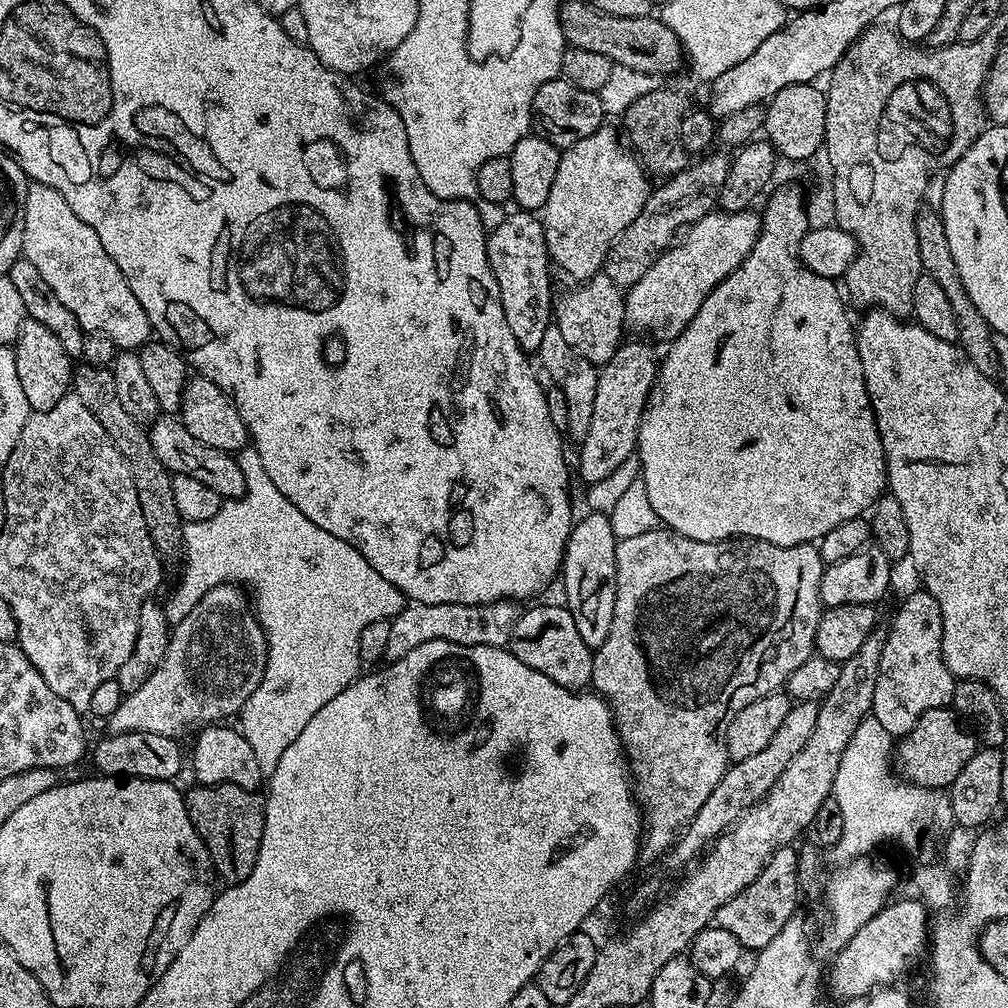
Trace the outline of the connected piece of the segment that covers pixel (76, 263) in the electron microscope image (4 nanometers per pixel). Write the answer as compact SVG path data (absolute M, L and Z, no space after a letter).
M29 183L24 196L22 246L23 259L34 262L46 286L50 286L62 306L78 318L85 333L100 331L120 350L139 350L149 343L153 335L152 323L146 318L146 310L142 310L142 302L134 298L134 290L130 290L126 278L122 278L122 270L114 266L114 258L102 250L98 234L74 214L58 190L50 190L45 184Z

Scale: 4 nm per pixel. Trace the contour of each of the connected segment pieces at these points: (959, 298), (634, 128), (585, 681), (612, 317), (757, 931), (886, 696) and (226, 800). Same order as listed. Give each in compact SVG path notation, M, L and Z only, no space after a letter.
M922 210L916 216L916 229L918 230L918 254L922 257L923 275L934 278L938 286L942 286L950 307L954 310L954 319L958 322L958 343L968 355L968 360L982 370L982 374L995 377L1001 371L1000 359L996 353L996 340L992 327L982 318L978 306L970 302L970 294L966 292L966 286L962 286L962 274L958 274L958 266L954 263L954 254L950 254L950 241L946 238L944 222L940 218L939 211Z
M663 86L651 88L646 94L642 94L642 98L638 98L623 109L625 132L623 135L626 137L627 147L644 165L644 171L649 177L667 178L688 167L690 156L680 141L680 127L682 118L686 118L689 110L690 103L688 104L687 98L682 93Z
M563 603L525 607L514 626L514 634L510 634L507 649L514 654L514 658L518 658L518 662L526 662L530 670L546 674L550 682L558 682L558 686L566 690L579 692L592 683L593 649L582 642L582 637L578 635L578 626L574 626L574 614L570 614Z
M603 274L592 276L589 280L577 283L575 287L573 292L566 293L561 300L559 297L554 308L554 327L562 330L562 338L566 338L566 342L570 342L570 346L582 358L594 365L603 366L610 362L610 358L614 358L625 339L625 293Z
M795 847L778 849L768 860L768 864L756 878L752 885L746 886L736 897L730 898L725 905L716 912L714 924L715 927L722 930L730 930L730 934L734 934L734 938L738 938L741 949L759 950L764 948L778 935L778 930L782 930L782 926L786 926L786 922L790 922L790 918L797 915L796 895L800 892L800 884L802 885L802 877L800 874L800 853Z
M927 590L912 592L900 604L900 609L892 616L892 628L887 629L888 637L882 646L878 686L874 686L874 702L870 713L893 738L901 738L914 729L922 714L935 708L951 705L957 677L946 666L942 654L942 614L938 602Z
M202 784L187 789L184 801L190 822L196 824L210 854L215 875L219 879L221 876L225 885L241 884L258 862L264 833L265 797L259 791L233 784Z

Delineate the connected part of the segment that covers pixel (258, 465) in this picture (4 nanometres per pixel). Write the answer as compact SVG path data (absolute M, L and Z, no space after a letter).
M249 446L240 449L238 459L246 478L243 496L223 501L222 518L183 525L184 569L180 572L180 581L177 582L172 597L164 604L164 613L169 625L174 626L178 622L182 622L182 618L186 618L186 614L190 614L190 610L194 610L194 606L198 606L200 599L210 590L217 588L219 584L243 586L250 593L251 599L254 601L254 611L260 625L264 627L264 637L268 639L268 665L262 674L262 682L258 682L258 690L254 690L254 694L250 694L250 698L246 698L246 702L240 708L238 731L244 735L246 742L250 742L250 746L254 750L254 758L258 758L258 766L261 770L270 770L274 766L278 766L278 758L282 758L283 752L290 747L290 742L294 742L294 738L298 738L298 734L302 734L302 730L306 730L306 722L310 722L310 718L314 718L314 714L318 714L318 710L322 710L322 706L326 706L326 702L330 702L330 698L338 698L338 694L342 694L342 690L346 690L346 686L350 686L353 680L361 675L362 661L358 638L362 638L362 630L366 630L366 626L370 626L370 622L391 620L393 616L398 615L404 608L406 597L400 593L398 586L386 582L386 578L382 578L382 574L378 574L378 570L374 570L374 566L370 566L370 562L366 562L366 558L362 558L362 554L358 554L358 550L354 550L354 546L342 542L342 538L334 538L334 534L326 534L326 530L322 530L322 526L314 526L314 522L310 522L310 518L306 518L306 514L302 514L302 510L298 510L298 506L294 506L294 502L290 502L290 498L286 498L286 494L282 494L282 490L278 490L278 486L274 486L274 482L270 482L270 474L266 474L266 470L262 466L262 458L256 447Z

